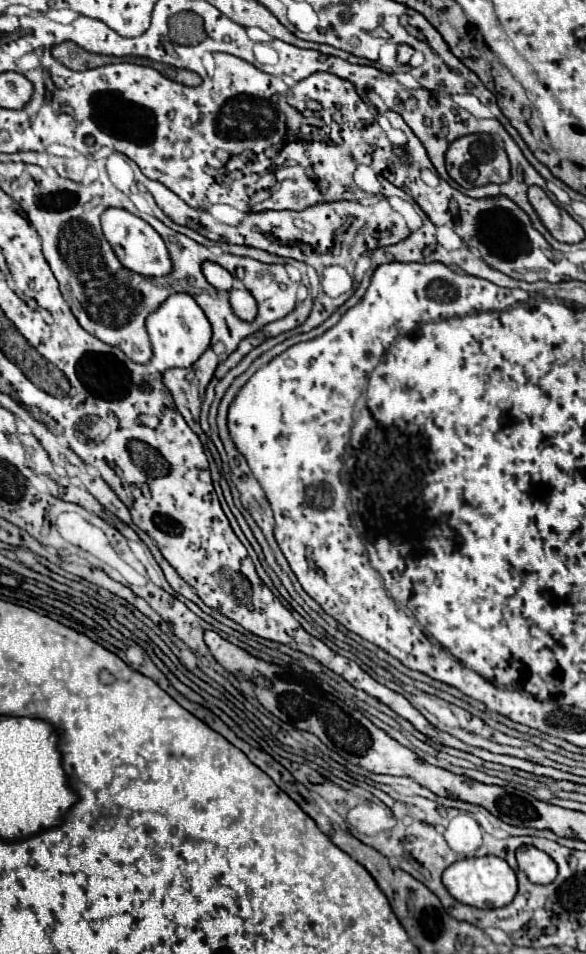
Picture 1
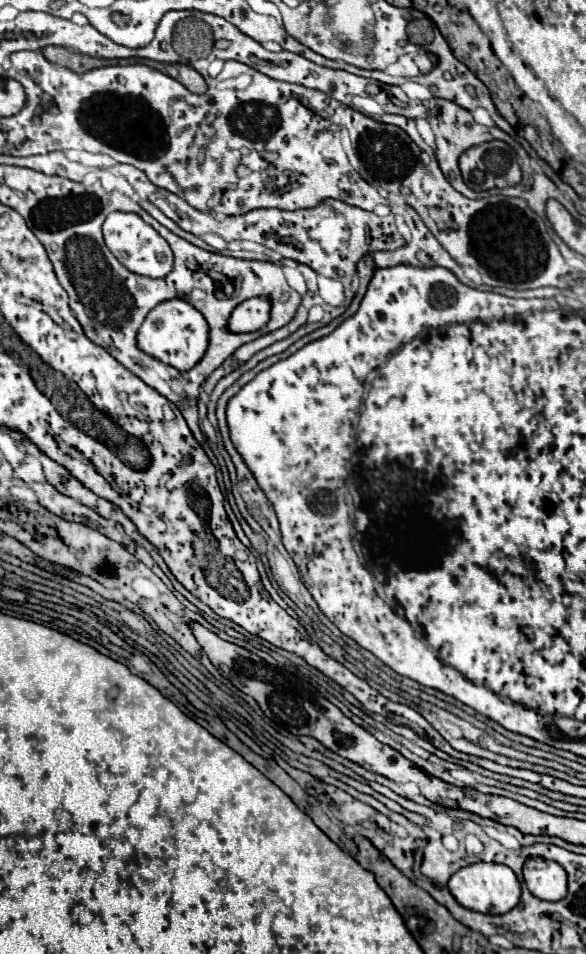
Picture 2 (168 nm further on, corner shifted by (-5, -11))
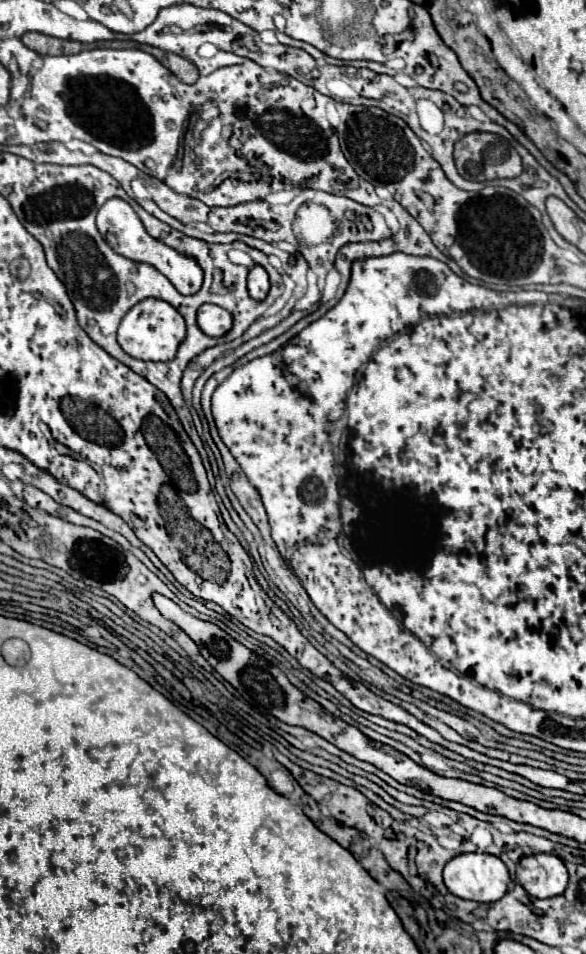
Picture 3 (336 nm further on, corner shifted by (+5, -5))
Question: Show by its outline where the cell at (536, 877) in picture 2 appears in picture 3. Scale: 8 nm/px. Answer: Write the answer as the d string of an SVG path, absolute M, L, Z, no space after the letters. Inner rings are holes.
M538 853L524 857L516 869L518 883L538 899L562 895L568 887L568 869L560 857L552 853Z

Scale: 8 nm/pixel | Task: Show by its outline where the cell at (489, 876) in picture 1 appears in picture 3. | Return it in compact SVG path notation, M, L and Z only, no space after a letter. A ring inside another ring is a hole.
M462 853L450 859L444 867L444 883L450 893L454 893L460 899L470 899L470 901L480 901L480 903L492 903L504 897L508 889L508 869L506 865L486 853Z

